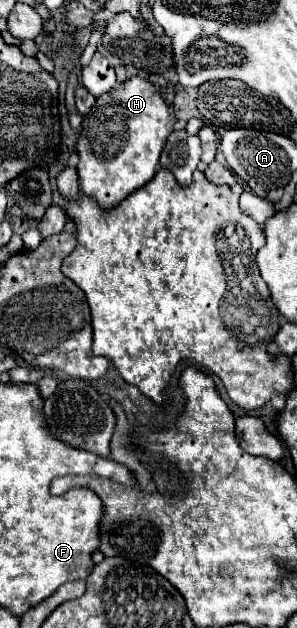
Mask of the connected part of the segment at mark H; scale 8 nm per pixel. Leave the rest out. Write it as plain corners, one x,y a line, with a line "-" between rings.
131,77
125,85
97,99
93,111
83,119
83,135
77,143
81,193
103,209
113,209
125,201
157,173
159,155
171,131
173,121
167,103
143,77

